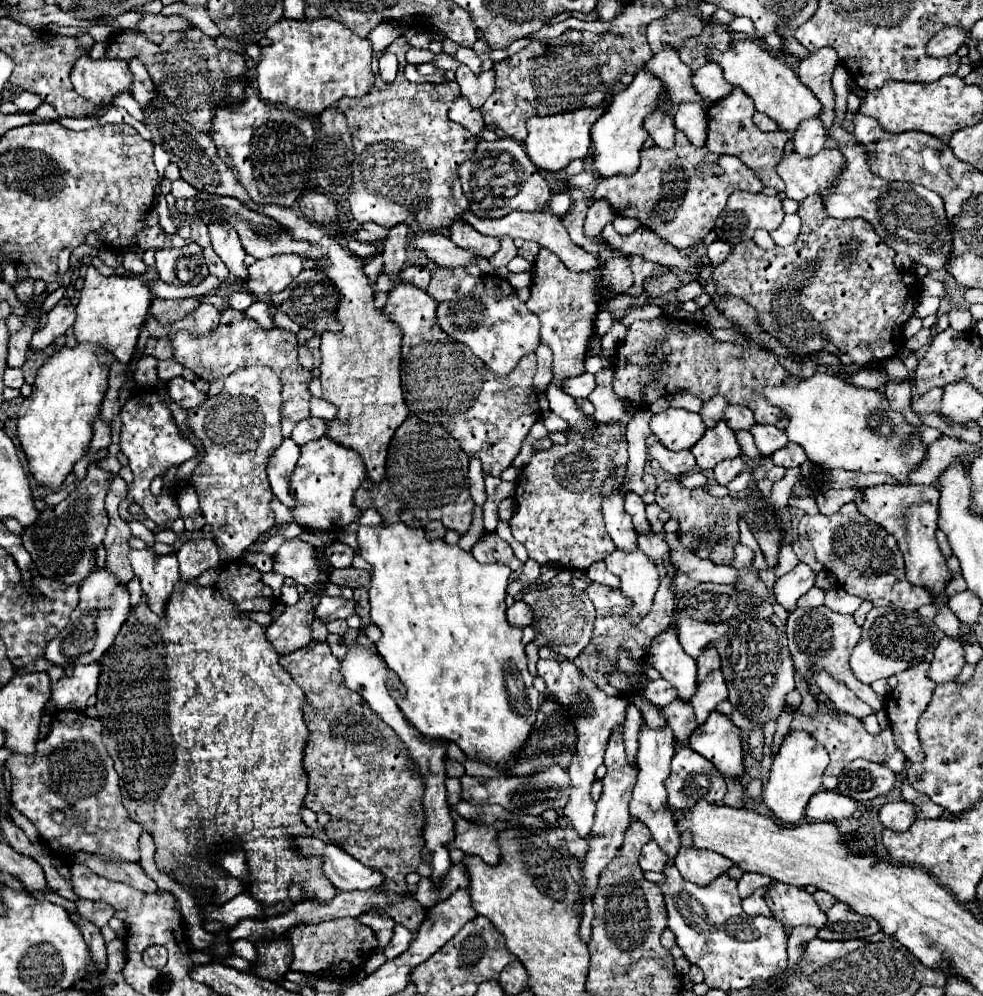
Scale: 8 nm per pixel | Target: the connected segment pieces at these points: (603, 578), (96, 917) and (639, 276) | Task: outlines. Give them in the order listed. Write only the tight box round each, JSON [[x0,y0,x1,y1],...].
[[586,561,620,589],[76,901,114,927],[628,255,670,297]]

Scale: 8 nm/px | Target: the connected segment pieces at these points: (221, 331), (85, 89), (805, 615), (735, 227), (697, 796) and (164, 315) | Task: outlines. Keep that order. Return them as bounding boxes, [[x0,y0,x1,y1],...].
[[172,305,310,437],[70,51,132,105],[786,607,885,712],[716,191,784,245],[666,747,726,809],[152,297,200,325]]

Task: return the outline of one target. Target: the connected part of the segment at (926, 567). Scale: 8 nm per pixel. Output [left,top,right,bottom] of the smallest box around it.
[854,485,950,595]

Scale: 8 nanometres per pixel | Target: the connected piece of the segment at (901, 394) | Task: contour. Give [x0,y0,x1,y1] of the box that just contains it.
[886,379,922,433]

